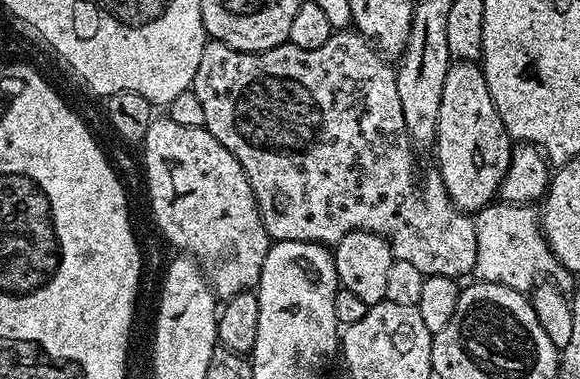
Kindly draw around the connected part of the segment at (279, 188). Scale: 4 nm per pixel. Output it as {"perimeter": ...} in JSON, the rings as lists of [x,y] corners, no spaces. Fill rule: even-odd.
{"perimeter":[[[335,30],[333,37],[320,49],[300,49],[288,41],[267,51],[237,51],[228,45],[217,41],[207,42],[204,57],[200,57],[200,69],[196,69],[192,90],[200,97],[200,105],[204,109],[206,130],[240,161],[252,191],[258,202],[258,212],[264,221],[264,229],[274,241],[308,241],[323,245],[337,245],[345,235],[353,231],[371,231],[384,237],[390,244],[390,251],[399,264],[410,263],[414,271],[419,271],[422,277],[439,275],[455,280],[461,280],[461,275],[469,276],[476,265],[476,225],[475,216],[459,209],[452,201],[444,181],[437,173],[422,183],[422,192],[418,192],[418,175],[414,172],[414,151],[408,129],[404,125],[404,109],[400,109],[400,93],[396,93],[398,76],[393,66],[389,67],[387,60],[380,54],[378,48],[370,44],[357,30]]]}

